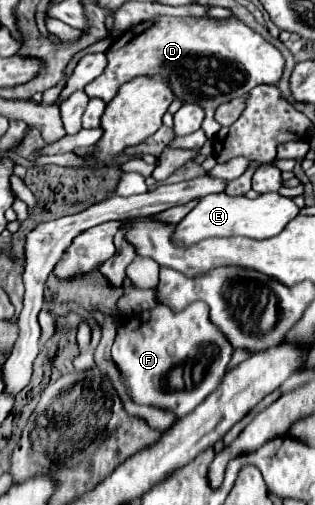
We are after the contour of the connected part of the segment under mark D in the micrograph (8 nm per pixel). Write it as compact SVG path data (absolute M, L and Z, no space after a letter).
M156 17L122 33L106 51L108 67L84 87L88 97L112 101L120 85L140 75L162 75L184 103L198 103L206 111L202 129L208 139L220 131L214 111L220 103L248 93L256 85L278 85L284 73L282 53L238 19Z

